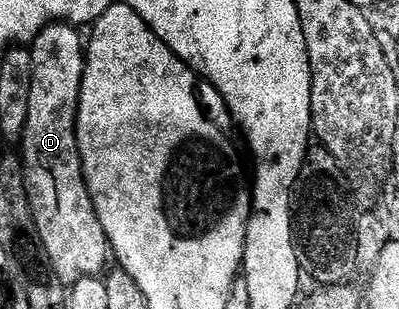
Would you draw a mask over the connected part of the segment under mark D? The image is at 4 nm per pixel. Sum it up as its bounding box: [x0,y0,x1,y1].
[23,22,111,286]

